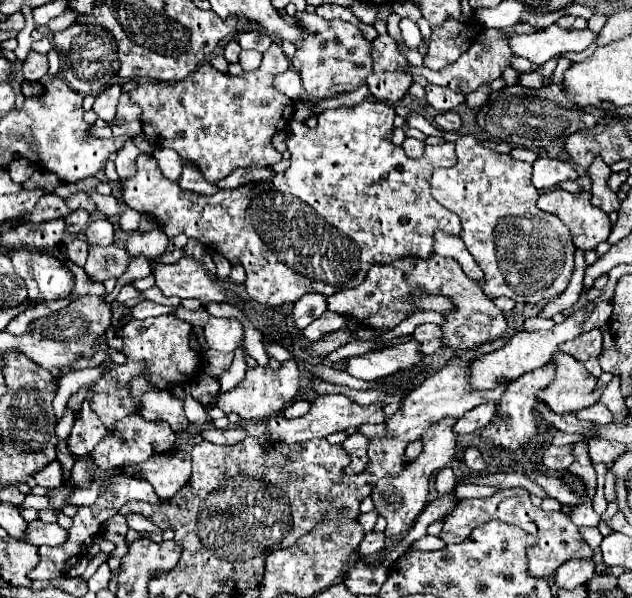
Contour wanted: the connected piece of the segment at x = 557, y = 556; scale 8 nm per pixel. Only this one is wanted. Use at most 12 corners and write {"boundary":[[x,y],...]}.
{"boundary":[[526,489],[462,499],[440,539],[462,543],[490,519],[536,537],[528,575],[550,577],[594,549],[560,511],[532,505]]}

